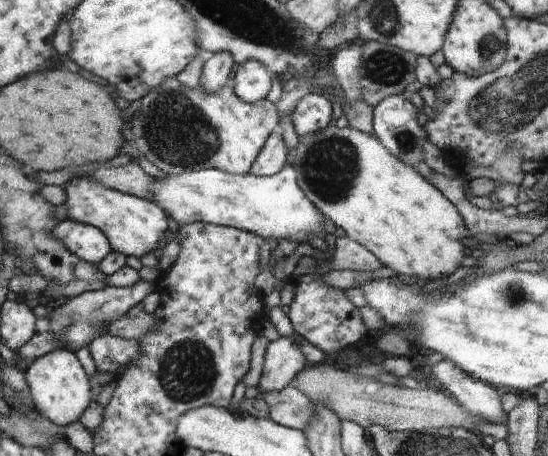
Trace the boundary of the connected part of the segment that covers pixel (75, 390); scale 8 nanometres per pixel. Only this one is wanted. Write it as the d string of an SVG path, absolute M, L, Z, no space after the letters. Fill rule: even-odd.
M67 348L49 351L30 364L25 374L38 413L62 428L79 422L81 414L91 402L91 382L74 351Z

